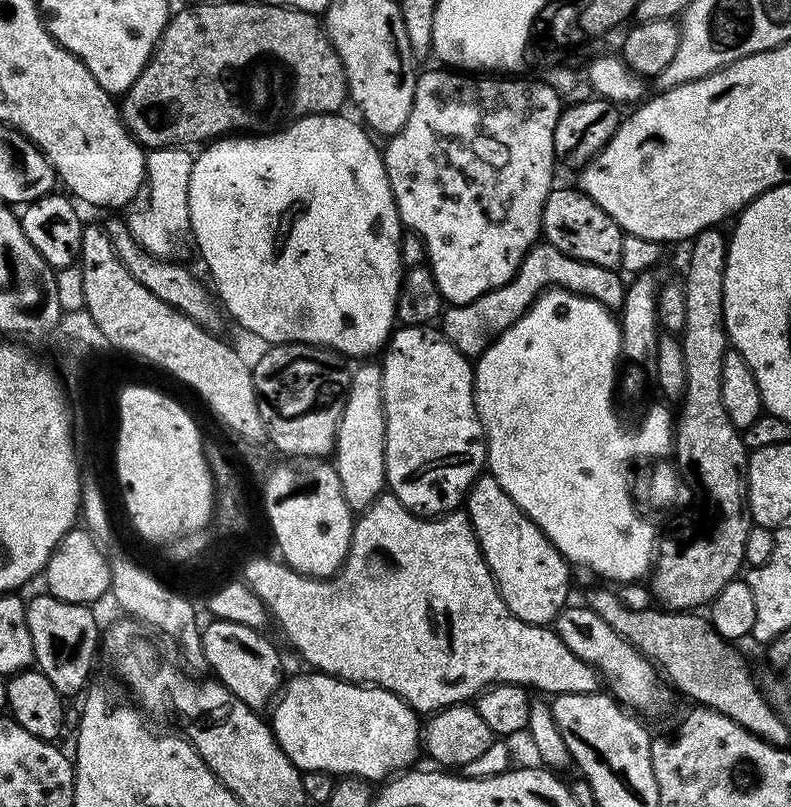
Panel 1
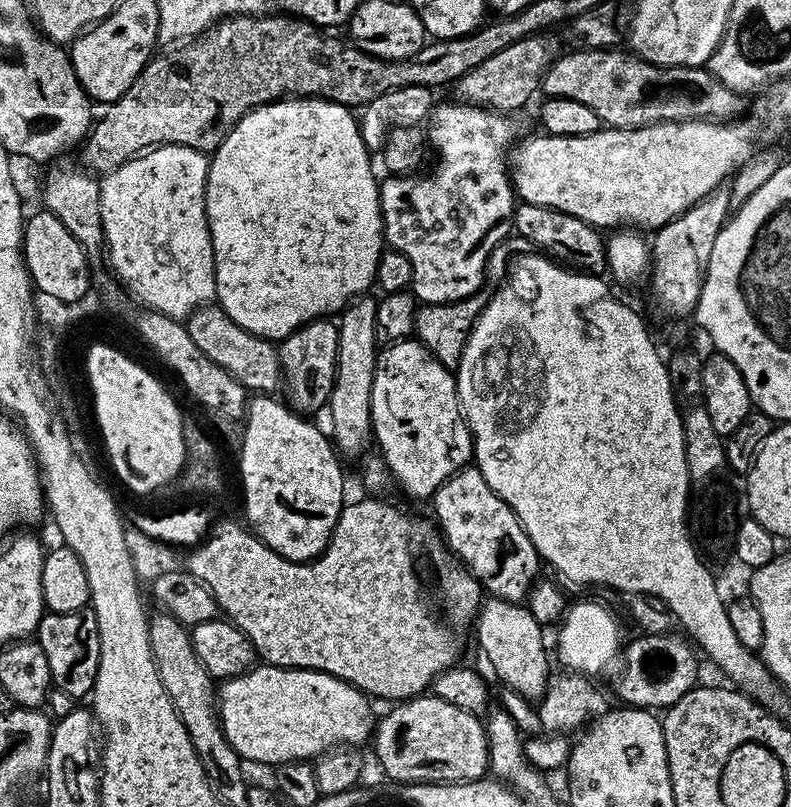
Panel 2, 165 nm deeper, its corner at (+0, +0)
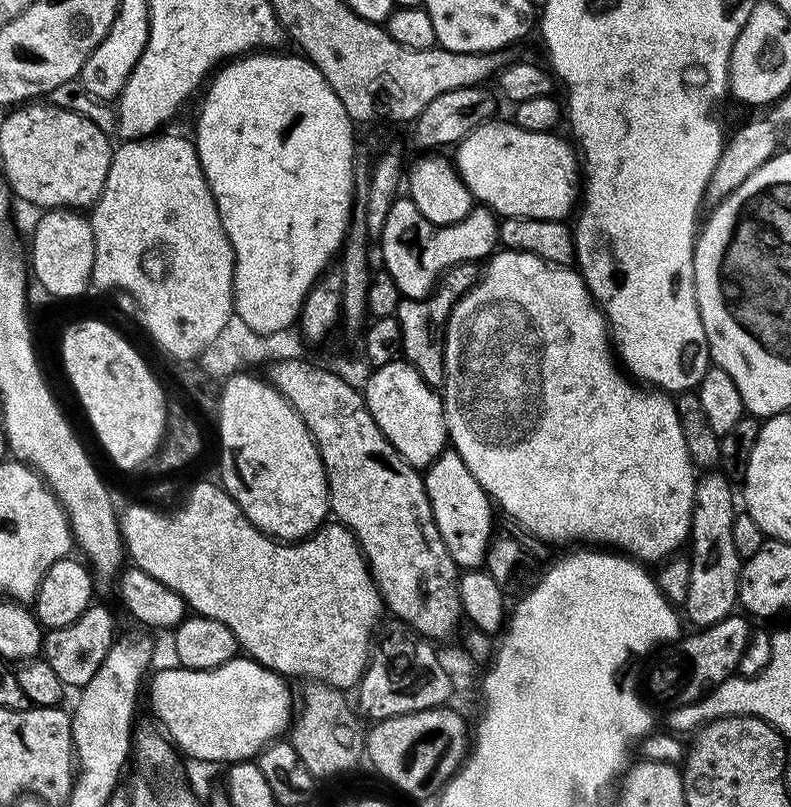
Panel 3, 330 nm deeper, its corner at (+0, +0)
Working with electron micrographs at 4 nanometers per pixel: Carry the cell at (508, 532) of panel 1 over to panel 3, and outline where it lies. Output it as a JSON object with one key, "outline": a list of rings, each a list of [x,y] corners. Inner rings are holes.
{"outline":[[[445,450],[440,457],[438,457],[433,464],[423,473],[424,485],[426,486],[426,494],[430,498],[430,506],[434,510],[434,522],[438,526],[438,534],[442,534],[442,542],[446,542],[446,550],[450,550],[450,558],[454,558],[456,567],[461,570],[476,570],[481,567],[488,553],[488,545],[492,543],[494,539],[494,531],[492,532],[492,508],[494,512],[494,504],[490,499],[487,492],[485,492],[482,485],[480,485],[474,478],[474,474],[470,474],[470,470],[466,466],[466,462],[462,462],[462,458],[455,450]]]}

